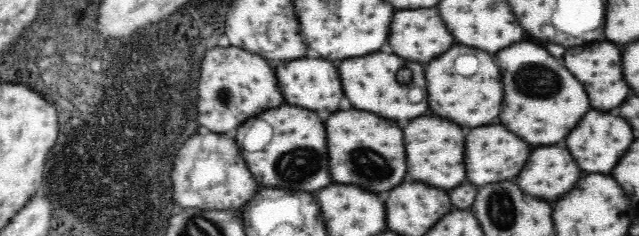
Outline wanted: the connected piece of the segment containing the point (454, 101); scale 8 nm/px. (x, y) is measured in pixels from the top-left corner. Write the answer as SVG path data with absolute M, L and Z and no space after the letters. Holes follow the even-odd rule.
M456 45L450 51L442 53L438 59L432 59L426 65L426 83L428 83L428 105L434 115L440 115L452 123L458 123L462 127L480 127L490 125L502 107L504 89L502 89L502 75L498 71L498 65L486 51L462 47ZM458 55L476 55L480 61L480 69L472 77L462 77L454 71L454 61Z

